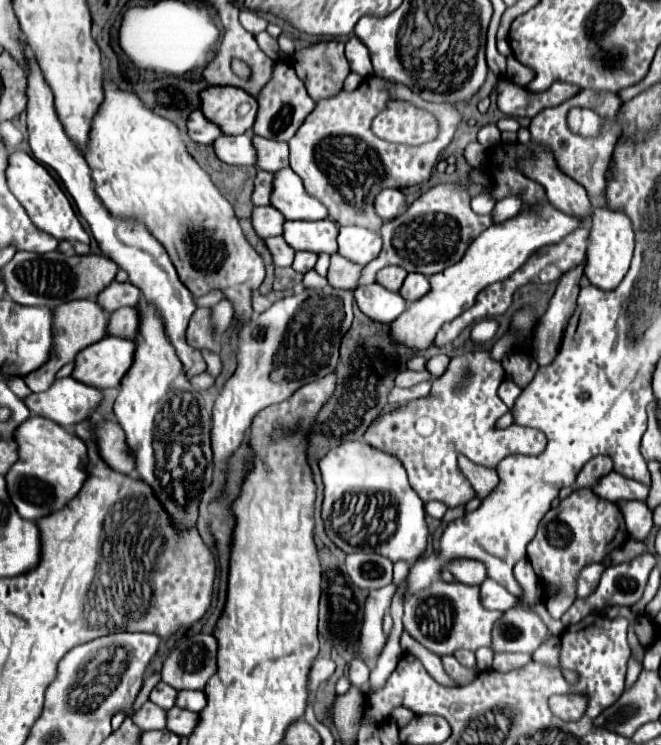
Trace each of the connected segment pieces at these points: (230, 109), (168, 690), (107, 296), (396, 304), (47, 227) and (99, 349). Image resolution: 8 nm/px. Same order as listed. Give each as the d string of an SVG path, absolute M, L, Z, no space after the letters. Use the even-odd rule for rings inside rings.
M209 86L201 92L201 110L215 122L223 134L245 134L253 128L257 118L257 100L233 86Z
M159 682L159 684L153 688L153 692L151 692L149 700L151 700L151 702L155 702L155 704L159 704L161 708L169 710L169 708L173 708L173 706L175 706L177 694L179 694L179 692L177 692L175 688L171 688L171 686L169 686L169 684L165 684L165 682Z
M111 282L111 286L107 286L107 290L103 290L103 294L99 294L97 298L97 302L109 314L123 306L137 306L139 300L141 300L141 290L131 282L125 282L125 284Z
M379 282L359 286L355 290L355 300L363 314L367 314L371 320L383 322L383 324L397 320L407 310L405 298L401 298L399 292L387 290Z
M13 152L9 156L9 164L7 164L5 176L7 176L9 190L21 202L21 206L27 210L31 222L39 230L55 236L57 240L69 240L69 242L77 242L79 240L79 242L89 244L89 234L81 226L77 214L73 212L73 208L71 208L71 204L67 200L67 196L63 194L63 190L59 188L55 178L47 172L47 168L41 166L33 156L29 156L25 152Z
M107 336L77 354L71 376L95 388L119 388L121 378L133 364L135 350L135 340Z

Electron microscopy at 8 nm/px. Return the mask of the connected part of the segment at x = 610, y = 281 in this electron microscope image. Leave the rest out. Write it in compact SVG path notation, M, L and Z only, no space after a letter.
M597 208L593 214L595 216L591 218L591 236L589 236L589 248L587 248L585 276L597 288L613 290L619 286L619 282L629 270L633 246L635 246L635 230L631 226L631 220L627 220L627 214L623 212L611 212L611 210Z

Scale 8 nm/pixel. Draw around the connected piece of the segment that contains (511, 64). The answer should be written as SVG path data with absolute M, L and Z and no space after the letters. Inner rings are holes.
M507 56L507 78L511 78L515 84L527 86L533 80L533 70L525 64L521 64L515 56Z

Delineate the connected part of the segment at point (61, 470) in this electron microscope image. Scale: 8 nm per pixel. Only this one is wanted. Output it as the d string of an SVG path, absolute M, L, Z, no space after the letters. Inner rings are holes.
M43 416L27 418L27 422L15 430L15 442L19 444L19 460L5 474L5 480L19 516L37 522L37 518L63 510L67 502L79 494L87 478L85 442Z

